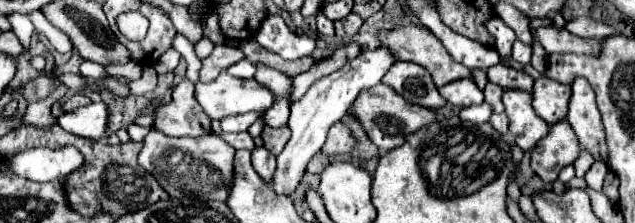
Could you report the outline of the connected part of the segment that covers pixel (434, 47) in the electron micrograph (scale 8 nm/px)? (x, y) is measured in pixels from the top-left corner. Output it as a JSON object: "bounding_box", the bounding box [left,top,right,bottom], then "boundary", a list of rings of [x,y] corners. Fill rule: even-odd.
{"bounding_box":[380,26,470,88],"boundary":[[[396,26],[392,32],[380,32],[380,42],[382,42],[382,46],[390,46],[390,50],[392,50],[396,60],[416,62],[416,64],[424,66],[430,72],[430,76],[432,76],[432,80],[434,80],[434,84],[438,88],[442,88],[448,82],[454,82],[454,80],[470,76],[470,68],[466,68],[464,64],[454,62],[452,56],[442,46],[442,42],[432,32],[428,32],[422,26]]]}

